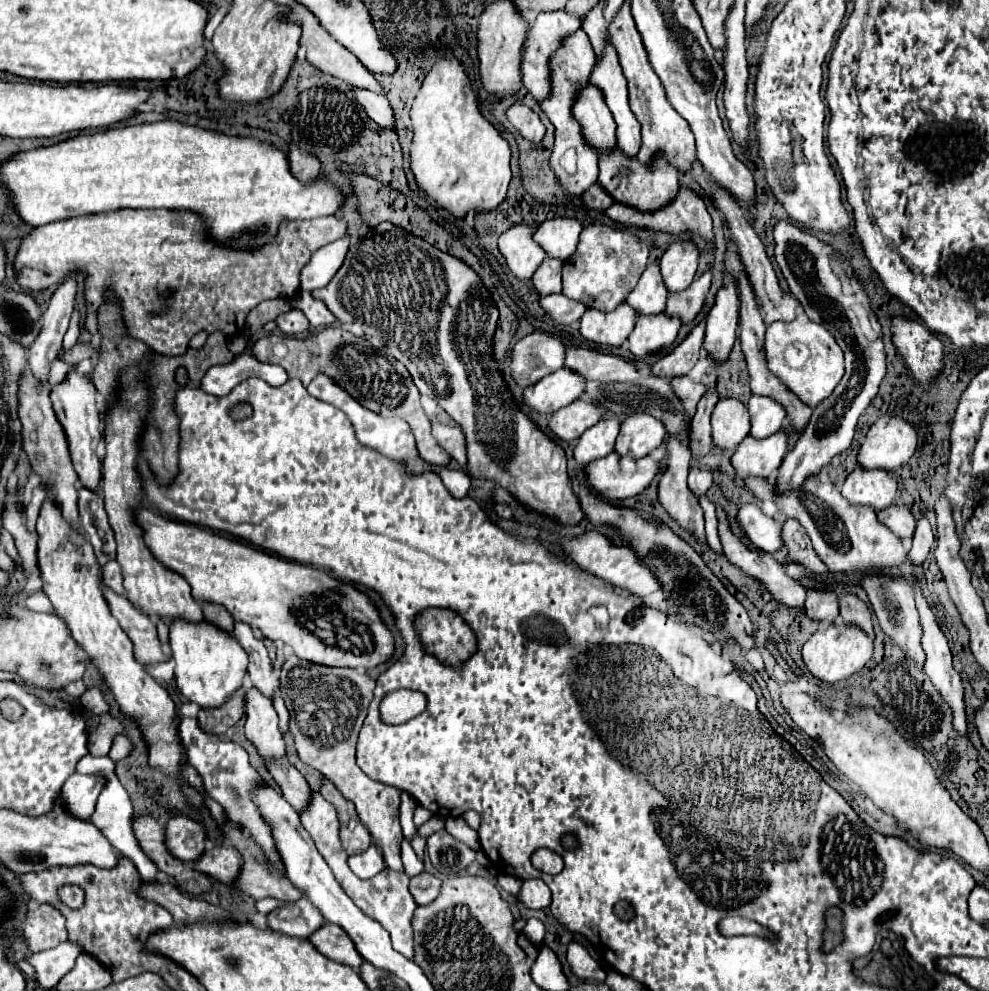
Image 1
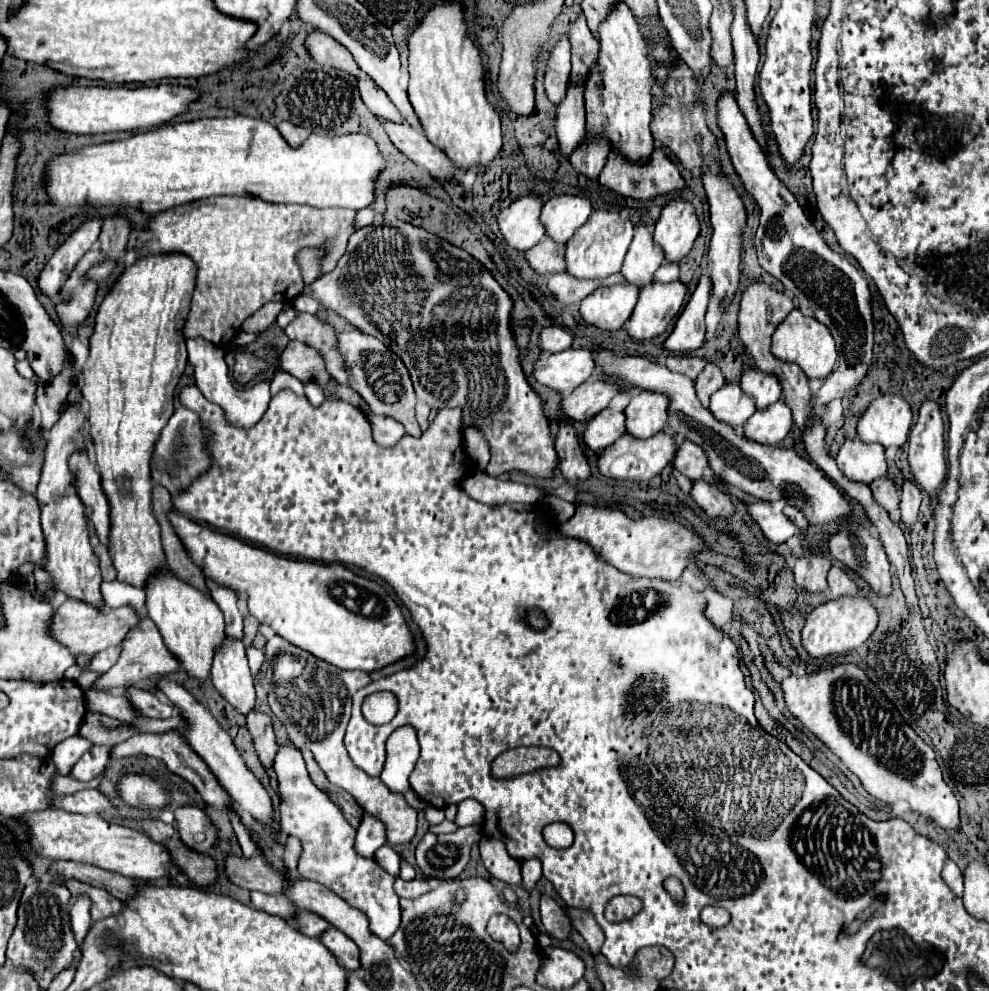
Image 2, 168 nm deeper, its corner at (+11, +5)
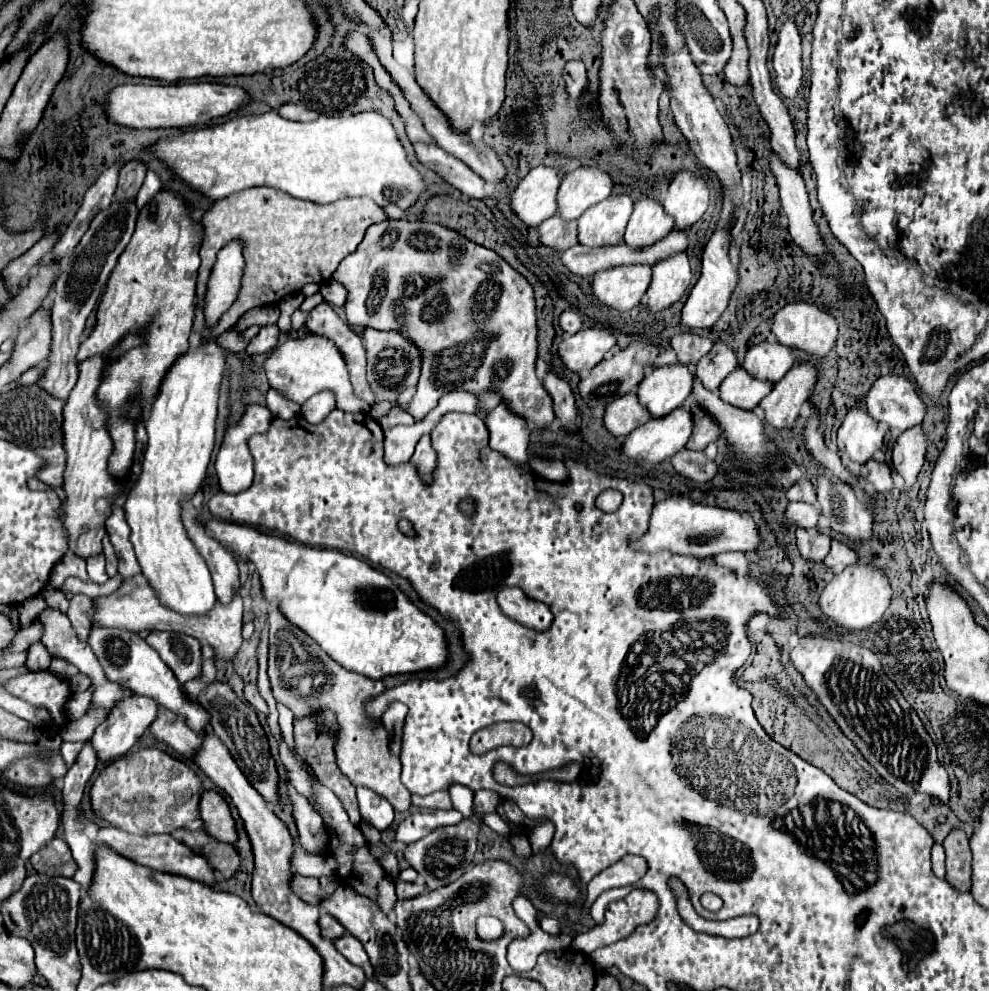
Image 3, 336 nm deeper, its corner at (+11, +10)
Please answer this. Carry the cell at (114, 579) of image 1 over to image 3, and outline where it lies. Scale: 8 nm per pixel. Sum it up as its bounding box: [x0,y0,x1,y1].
[103,536,117,578]

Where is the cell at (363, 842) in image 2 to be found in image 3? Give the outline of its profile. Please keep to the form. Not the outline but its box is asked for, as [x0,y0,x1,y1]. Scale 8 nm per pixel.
[357,786,393,830]

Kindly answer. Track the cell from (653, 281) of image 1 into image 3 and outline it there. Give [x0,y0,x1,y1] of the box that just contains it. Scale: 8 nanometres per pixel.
[625,196,673,246]

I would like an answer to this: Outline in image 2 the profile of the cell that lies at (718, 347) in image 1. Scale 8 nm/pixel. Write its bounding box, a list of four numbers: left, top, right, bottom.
[703,169,745,305]

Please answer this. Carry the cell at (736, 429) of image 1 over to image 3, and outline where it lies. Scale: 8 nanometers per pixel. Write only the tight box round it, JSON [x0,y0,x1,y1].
[719,366,773,410]

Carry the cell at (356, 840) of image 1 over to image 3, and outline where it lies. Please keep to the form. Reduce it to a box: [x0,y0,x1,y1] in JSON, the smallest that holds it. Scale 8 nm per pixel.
[295,708,361,826]

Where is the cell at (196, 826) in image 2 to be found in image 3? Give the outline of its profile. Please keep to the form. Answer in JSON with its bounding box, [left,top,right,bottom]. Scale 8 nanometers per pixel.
[201,790,237,842]

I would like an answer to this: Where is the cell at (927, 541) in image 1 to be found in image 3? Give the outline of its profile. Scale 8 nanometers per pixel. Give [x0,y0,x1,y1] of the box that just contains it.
[893,426,927,486]

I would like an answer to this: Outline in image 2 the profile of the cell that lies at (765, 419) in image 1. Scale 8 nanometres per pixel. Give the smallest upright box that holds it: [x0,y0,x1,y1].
[741,369,781,411]

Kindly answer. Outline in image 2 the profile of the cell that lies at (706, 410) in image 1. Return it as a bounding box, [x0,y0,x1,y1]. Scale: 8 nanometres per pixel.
[695,363,725,407]

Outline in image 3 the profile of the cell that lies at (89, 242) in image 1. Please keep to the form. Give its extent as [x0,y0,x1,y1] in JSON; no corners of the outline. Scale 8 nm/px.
[193,188,387,336]

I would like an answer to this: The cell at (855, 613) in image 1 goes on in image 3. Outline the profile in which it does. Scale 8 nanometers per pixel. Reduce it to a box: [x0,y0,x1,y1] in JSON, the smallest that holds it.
[825,540,857,570]

